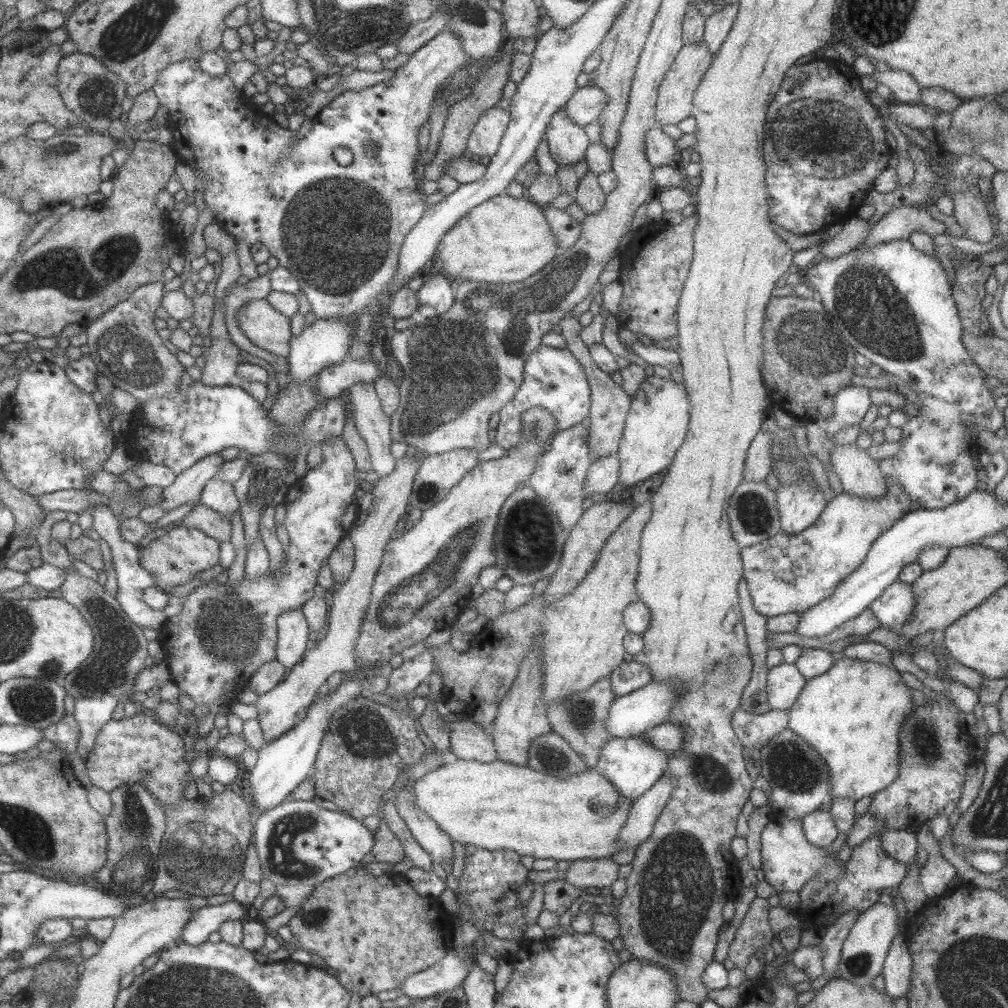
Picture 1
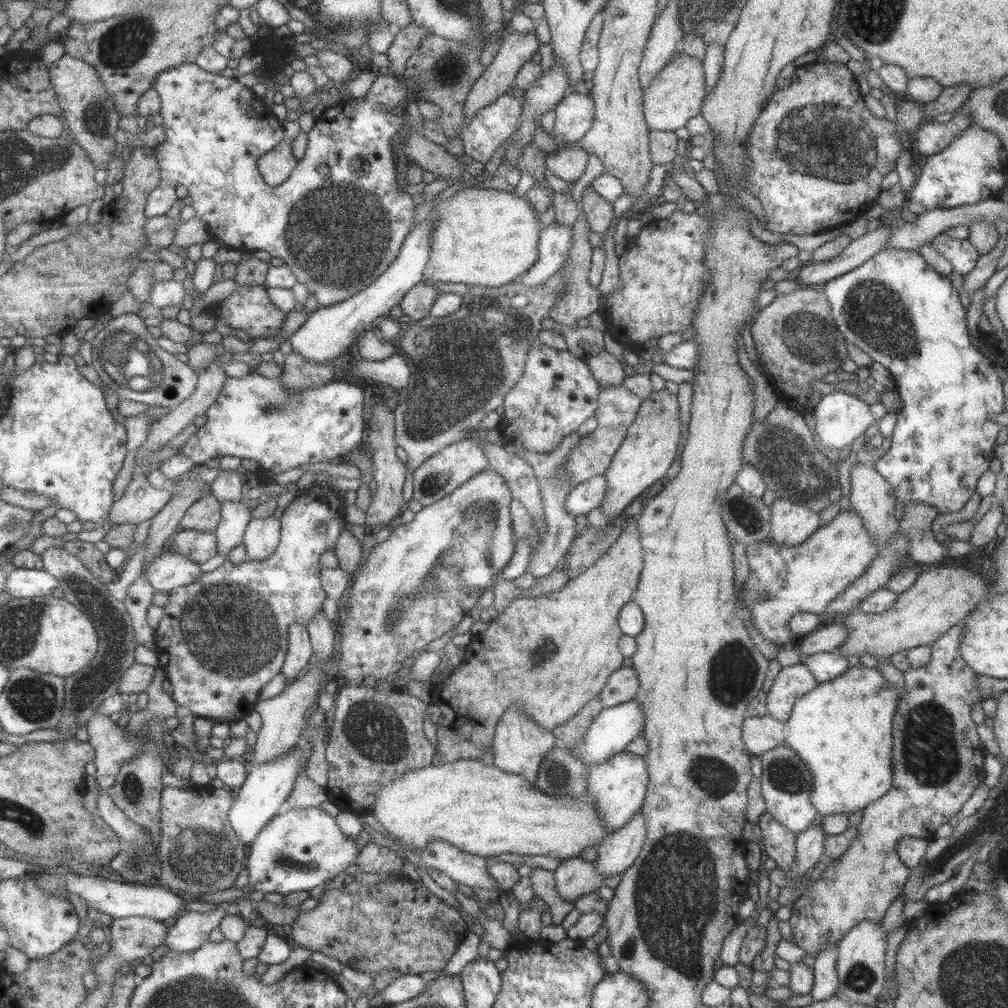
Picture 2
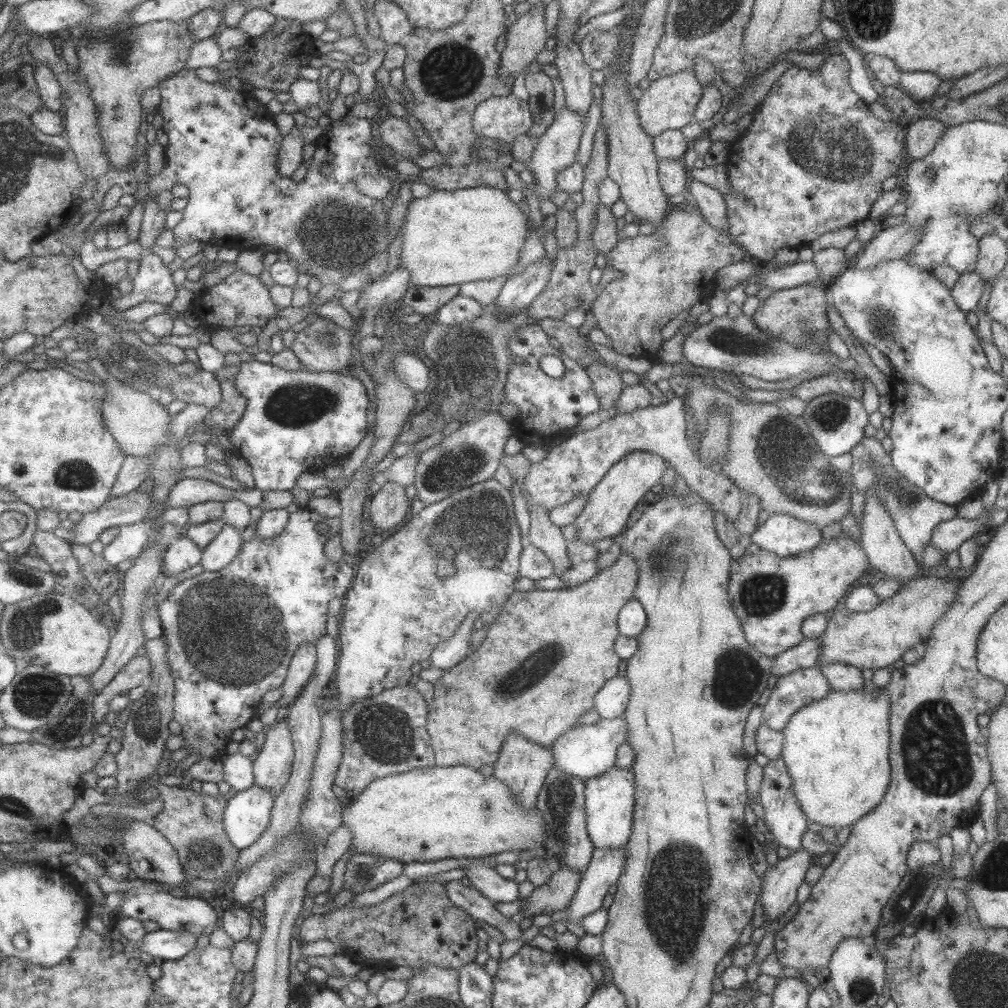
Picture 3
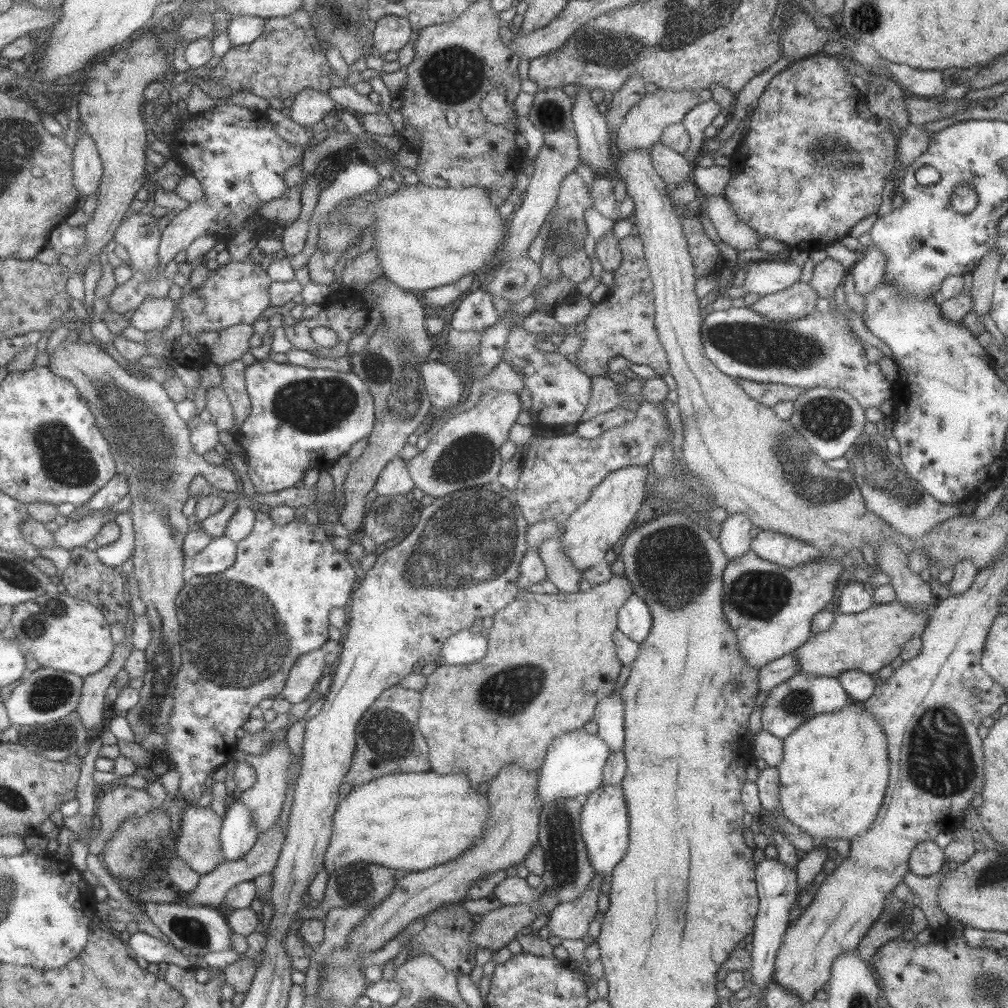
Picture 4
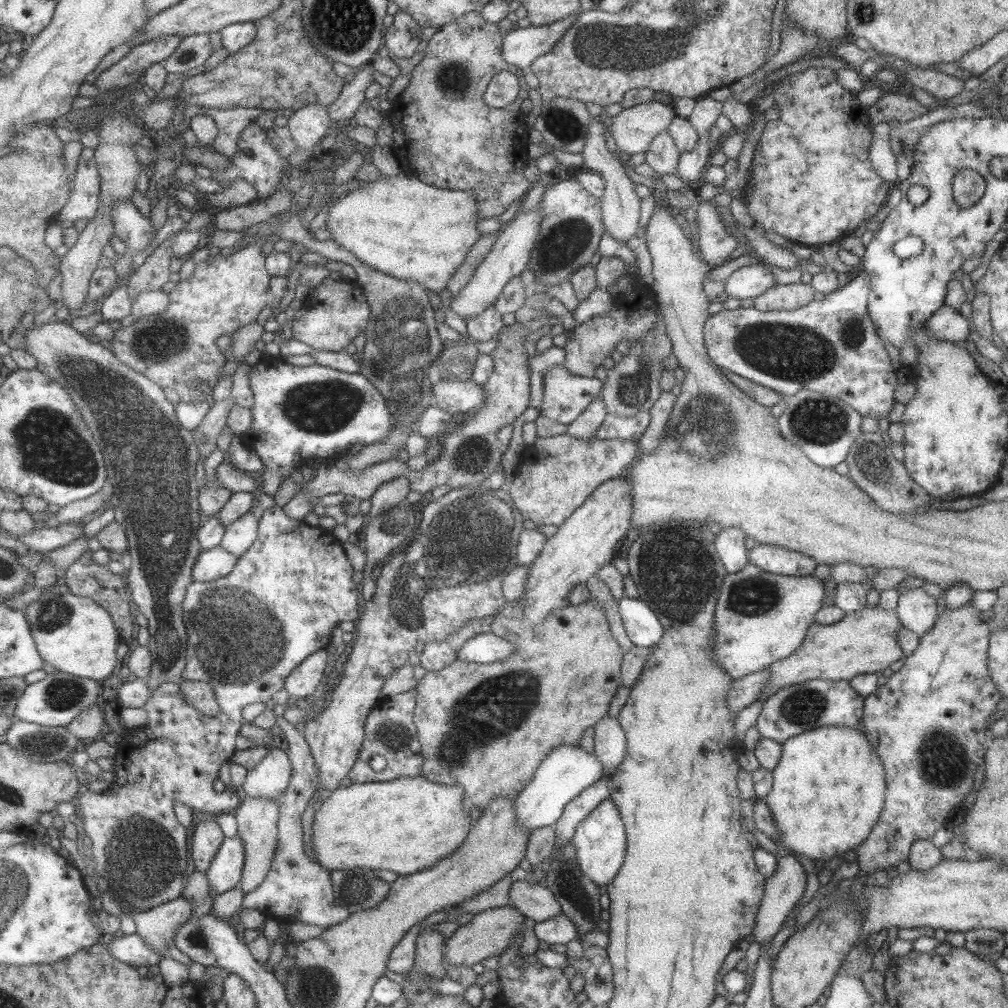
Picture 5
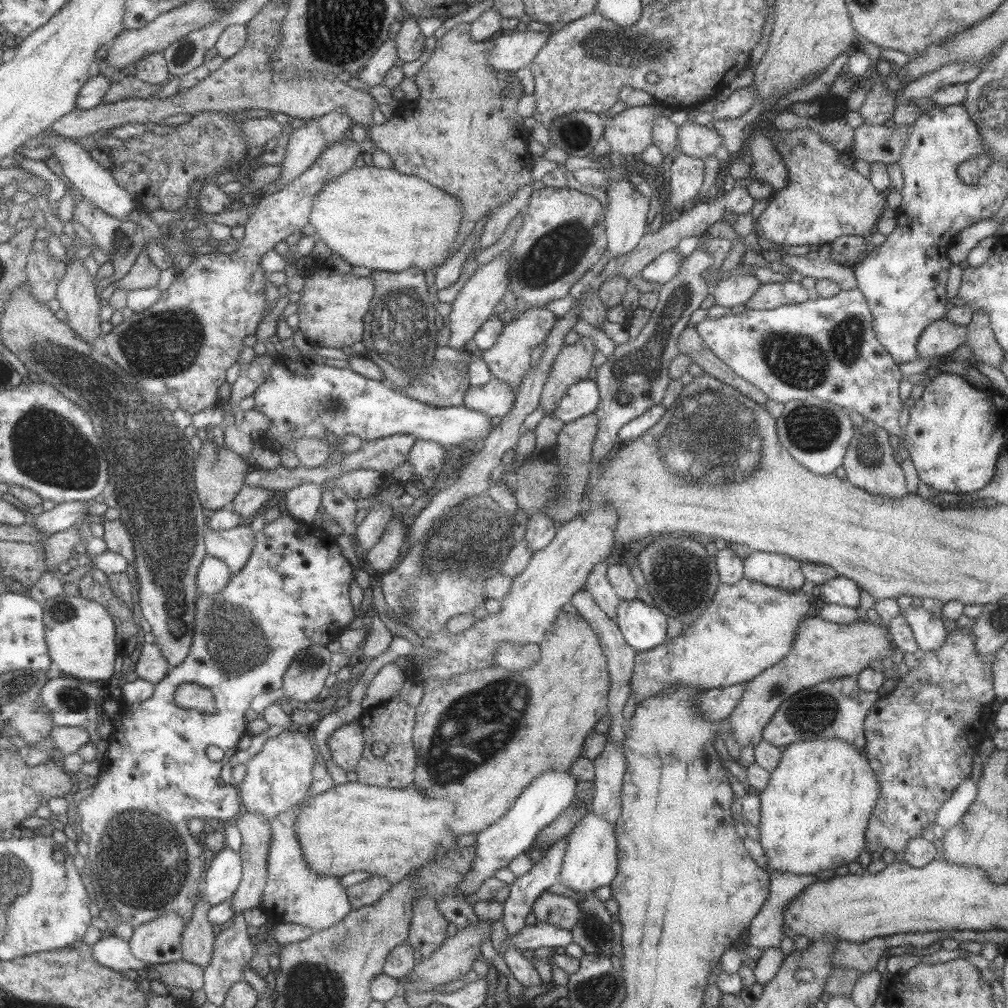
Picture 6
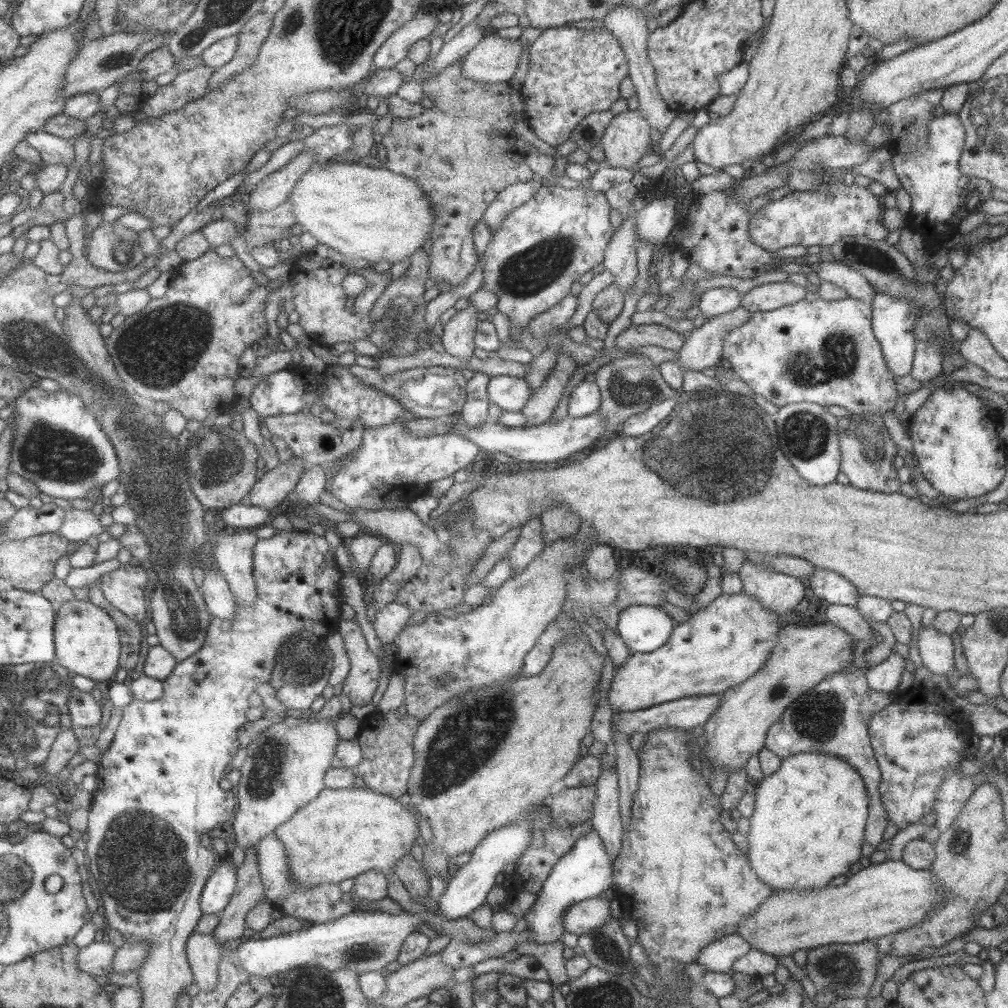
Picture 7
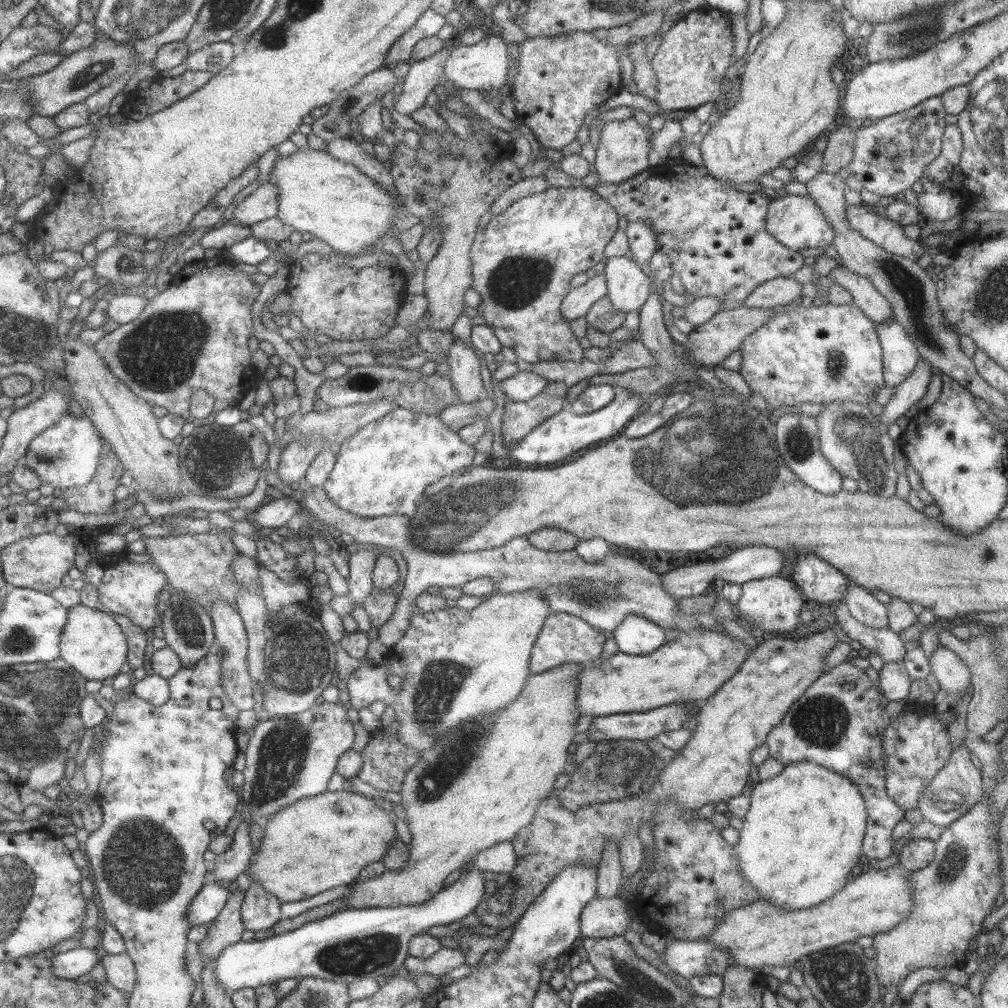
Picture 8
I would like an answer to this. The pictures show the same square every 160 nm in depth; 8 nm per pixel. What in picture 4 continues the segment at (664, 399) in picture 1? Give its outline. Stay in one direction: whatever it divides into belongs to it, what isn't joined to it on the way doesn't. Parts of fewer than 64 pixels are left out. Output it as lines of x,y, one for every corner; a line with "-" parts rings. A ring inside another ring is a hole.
629,465
610,472
590,492
585,502
581,503
563,522
561,534
563,554
571,559
574,567
581,572
585,568
595,566
603,560
607,550
623,537
627,525
633,521
635,512
645,501
650,487
647,485
647,467
645,465

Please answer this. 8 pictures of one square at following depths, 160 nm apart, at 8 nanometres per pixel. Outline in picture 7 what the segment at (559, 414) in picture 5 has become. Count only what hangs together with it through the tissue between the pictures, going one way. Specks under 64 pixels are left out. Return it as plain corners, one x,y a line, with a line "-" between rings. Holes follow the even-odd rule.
583,379
573,387
569,395
566,416
580,418
595,414
599,404
601,404
601,397
598,386
593,381
588,382

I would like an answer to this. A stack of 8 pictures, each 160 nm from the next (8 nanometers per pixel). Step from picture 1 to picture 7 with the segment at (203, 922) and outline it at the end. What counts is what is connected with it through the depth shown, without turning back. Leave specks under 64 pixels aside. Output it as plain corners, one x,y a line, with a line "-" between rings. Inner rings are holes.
105,939
98,942
92,941
78,950
76,956
78,969
93,976
112,973
115,951
116,948

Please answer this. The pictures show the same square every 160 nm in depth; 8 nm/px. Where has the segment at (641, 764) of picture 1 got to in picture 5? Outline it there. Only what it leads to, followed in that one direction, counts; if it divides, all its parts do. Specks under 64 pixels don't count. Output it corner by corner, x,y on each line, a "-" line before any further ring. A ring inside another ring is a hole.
607,797
577,824
571,844
575,847
577,866
585,878
597,886
607,885
617,874
626,853
626,834
623,822
613,801

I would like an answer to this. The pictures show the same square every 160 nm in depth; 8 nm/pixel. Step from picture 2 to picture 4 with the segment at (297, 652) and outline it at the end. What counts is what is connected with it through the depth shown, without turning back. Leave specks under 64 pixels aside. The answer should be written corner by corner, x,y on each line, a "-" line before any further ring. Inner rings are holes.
320,648
301,654
288,670
286,682
279,696
290,704
303,702
310,698
313,683
317,682
328,670
330,669
324,662
323,651

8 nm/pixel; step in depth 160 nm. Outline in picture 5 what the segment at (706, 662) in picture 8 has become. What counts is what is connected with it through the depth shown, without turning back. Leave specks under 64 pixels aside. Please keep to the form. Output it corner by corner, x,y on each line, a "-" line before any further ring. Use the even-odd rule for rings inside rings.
749,562
737,572
726,572
715,607
712,657
733,680
788,657
801,646
823,596
823,583
812,574
771,574

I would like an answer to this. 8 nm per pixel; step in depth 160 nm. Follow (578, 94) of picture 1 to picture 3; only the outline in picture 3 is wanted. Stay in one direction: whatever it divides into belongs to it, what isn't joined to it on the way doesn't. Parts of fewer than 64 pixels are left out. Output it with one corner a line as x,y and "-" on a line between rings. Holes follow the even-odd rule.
563,107
555,113
553,122
544,130
544,133
538,138
532,150
531,160
527,163
527,168
523,163
512,159
510,167
516,172
527,170
534,171
538,183
533,183
530,190
540,199
548,199
550,194
556,189
555,175
564,166
569,166
575,161
579,136
583,132
584,122
583,115
575,112
573,109

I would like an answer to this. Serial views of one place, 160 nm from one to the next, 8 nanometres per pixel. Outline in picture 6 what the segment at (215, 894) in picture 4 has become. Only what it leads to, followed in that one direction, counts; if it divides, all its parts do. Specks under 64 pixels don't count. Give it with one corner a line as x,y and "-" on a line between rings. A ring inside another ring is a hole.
173,911
163,913
147,922
139,923
132,928
132,935
129,938
131,954
145,964
167,964
182,960
181,933
184,929
184,920

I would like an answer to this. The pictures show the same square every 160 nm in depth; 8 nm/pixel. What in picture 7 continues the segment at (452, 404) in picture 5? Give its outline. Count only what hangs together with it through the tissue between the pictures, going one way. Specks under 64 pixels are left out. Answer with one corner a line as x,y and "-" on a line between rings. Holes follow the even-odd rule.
490,376
486,391
488,401
506,412
518,412
531,396
523,376

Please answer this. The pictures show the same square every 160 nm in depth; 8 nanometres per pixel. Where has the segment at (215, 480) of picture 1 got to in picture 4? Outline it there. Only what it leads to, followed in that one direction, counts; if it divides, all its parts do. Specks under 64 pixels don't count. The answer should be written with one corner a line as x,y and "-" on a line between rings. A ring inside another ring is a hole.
224,534
212,538
209,544
193,557
191,570
195,575
218,573
228,569
236,558
236,542

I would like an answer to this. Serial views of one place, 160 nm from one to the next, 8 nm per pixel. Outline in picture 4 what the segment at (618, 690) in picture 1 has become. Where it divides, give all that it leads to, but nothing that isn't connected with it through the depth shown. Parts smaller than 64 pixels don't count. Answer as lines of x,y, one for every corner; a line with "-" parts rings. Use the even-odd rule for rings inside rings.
611,691
604,696
594,708
593,720
597,723
597,734
609,747
609,752
623,750
624,728
623,728
623,701
619,693

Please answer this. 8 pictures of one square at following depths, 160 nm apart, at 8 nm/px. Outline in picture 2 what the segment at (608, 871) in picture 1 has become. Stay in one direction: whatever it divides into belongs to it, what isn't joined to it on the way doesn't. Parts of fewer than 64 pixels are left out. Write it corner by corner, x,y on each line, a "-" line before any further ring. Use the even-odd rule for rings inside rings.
579,856
562,859
554,872
555,890
565,902
595,892
604,885
604,880
593,861

